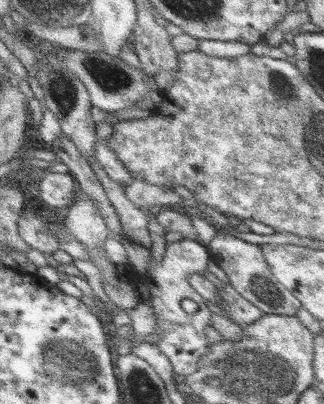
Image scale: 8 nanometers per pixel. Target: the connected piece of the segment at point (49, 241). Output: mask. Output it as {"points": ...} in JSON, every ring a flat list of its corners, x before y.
{"points":[[25,206,17,220,17,233,29,249,51,255,58,250,55,237,48,230,47,222,35,216,32,206]]}

